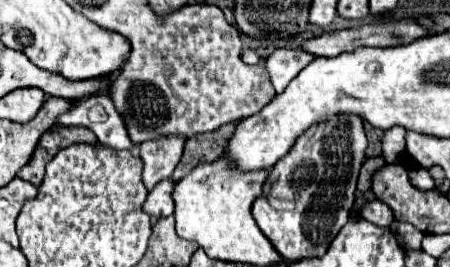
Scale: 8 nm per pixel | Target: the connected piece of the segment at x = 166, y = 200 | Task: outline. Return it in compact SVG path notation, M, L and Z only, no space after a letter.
M171 179L161 181L153 191L149 191L147 201L143 203L143 211L149 213L149 215L155 217L155 219L171 215L171 213L173 213L171 191L173 191L173 181L171 181Z

